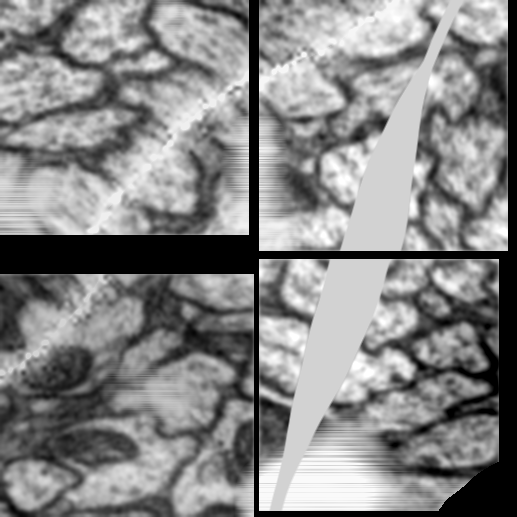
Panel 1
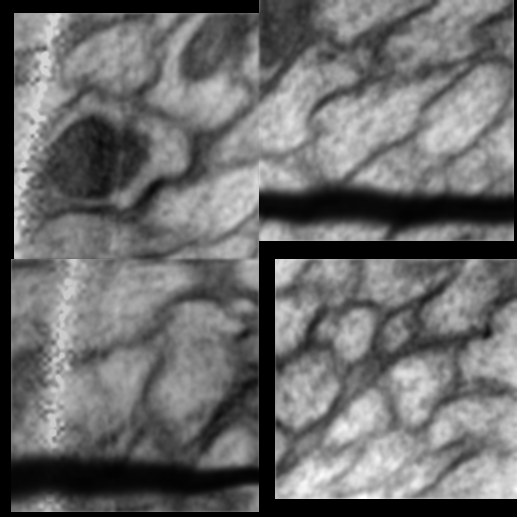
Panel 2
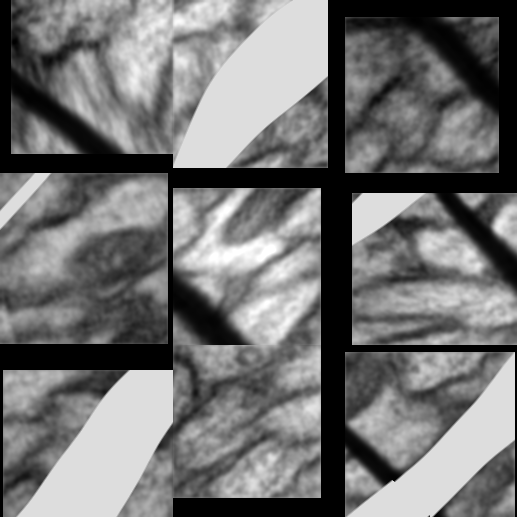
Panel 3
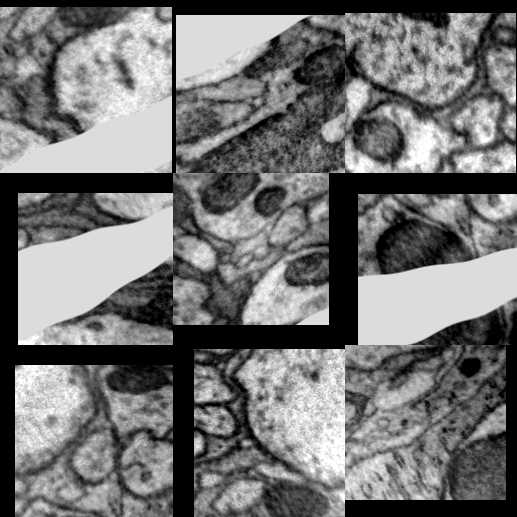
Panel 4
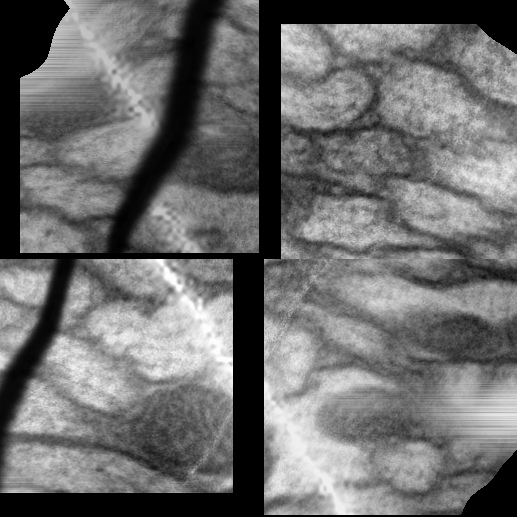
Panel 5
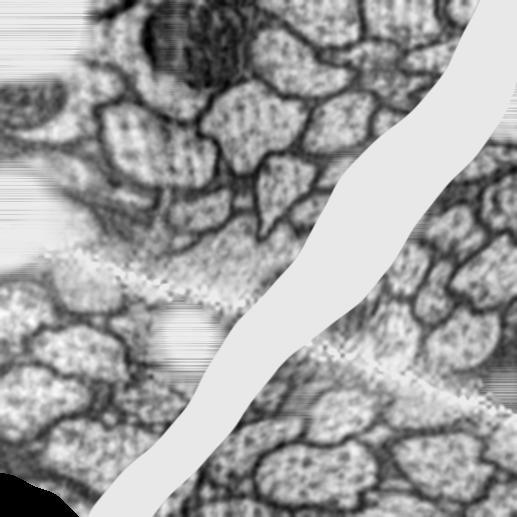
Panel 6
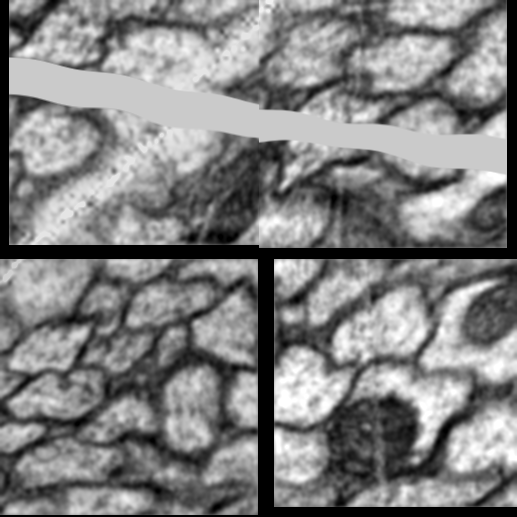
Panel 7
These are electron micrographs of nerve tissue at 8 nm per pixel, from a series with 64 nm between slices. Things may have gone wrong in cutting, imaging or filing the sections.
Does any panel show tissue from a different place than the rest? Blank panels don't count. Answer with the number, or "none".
4

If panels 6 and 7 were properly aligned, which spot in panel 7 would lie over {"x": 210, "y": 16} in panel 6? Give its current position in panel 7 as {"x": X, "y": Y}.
{"x": 364, "y": 464}

